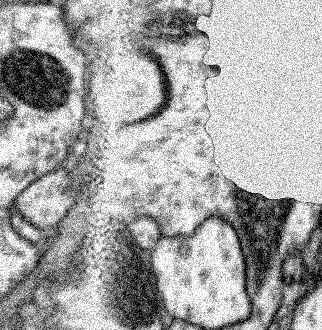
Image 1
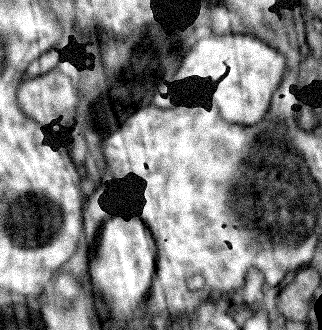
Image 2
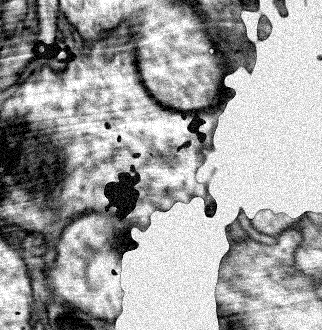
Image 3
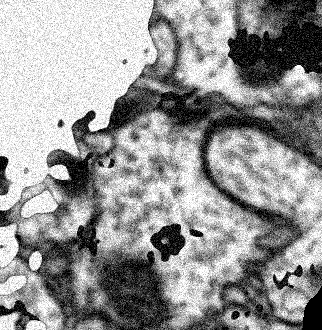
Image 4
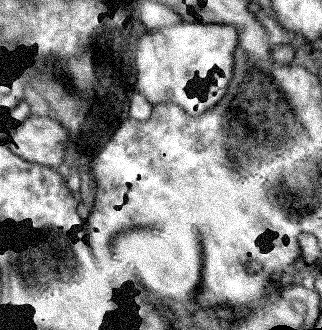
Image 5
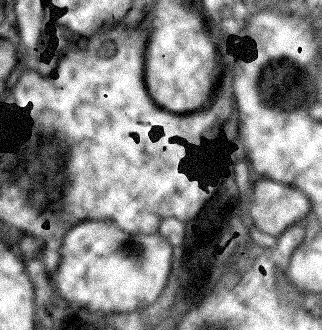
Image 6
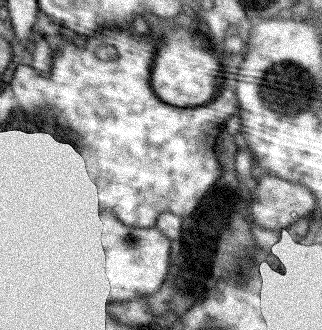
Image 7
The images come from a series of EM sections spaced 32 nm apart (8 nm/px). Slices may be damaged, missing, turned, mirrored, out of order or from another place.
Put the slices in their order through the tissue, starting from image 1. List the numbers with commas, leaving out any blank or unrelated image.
1, 5, 2, 7, 6, 3, 4

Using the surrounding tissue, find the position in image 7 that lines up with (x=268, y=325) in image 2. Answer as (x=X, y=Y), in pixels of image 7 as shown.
(x=13, y=22)

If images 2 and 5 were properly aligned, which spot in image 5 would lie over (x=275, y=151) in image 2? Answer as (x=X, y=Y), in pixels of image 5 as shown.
(x=255, y=107)

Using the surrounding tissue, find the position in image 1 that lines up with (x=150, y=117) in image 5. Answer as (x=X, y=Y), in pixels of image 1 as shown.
(x=155, y=221)

